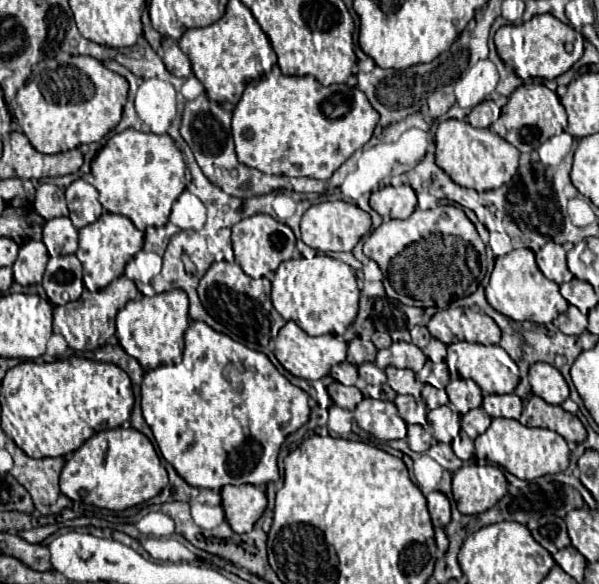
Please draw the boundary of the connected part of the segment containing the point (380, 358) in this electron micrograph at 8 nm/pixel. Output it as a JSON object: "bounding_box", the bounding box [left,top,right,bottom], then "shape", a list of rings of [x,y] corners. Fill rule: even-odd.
{"bounding_box":[375,342,427,372],"shape":[[[393,342],[389,348],[379,350],[377,352],[377,360],[375,364],[385,370],[387,366],[395,366],[395,368],[409,368],[413,372],[419,372],[425,364],[427,356],[409,342]]]}

